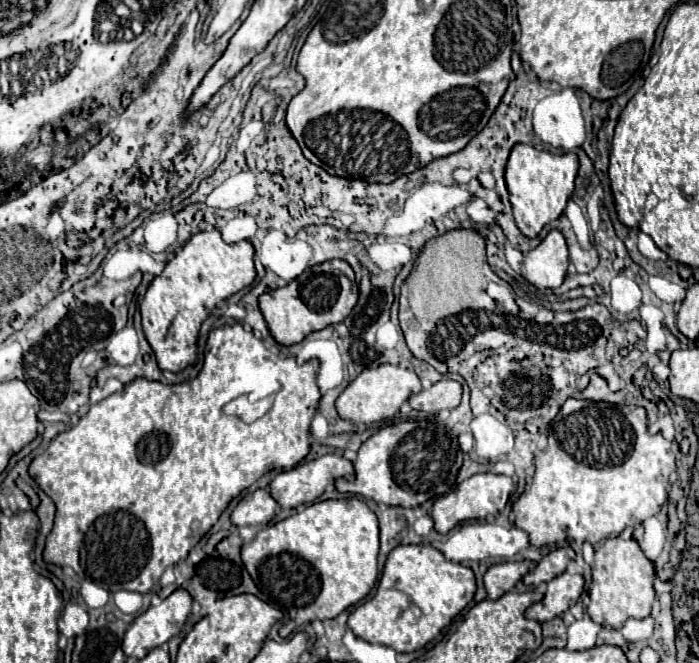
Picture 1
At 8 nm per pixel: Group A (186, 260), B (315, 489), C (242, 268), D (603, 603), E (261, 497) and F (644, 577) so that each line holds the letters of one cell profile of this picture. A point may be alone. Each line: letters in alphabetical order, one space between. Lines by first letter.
A C
B
D F
E

